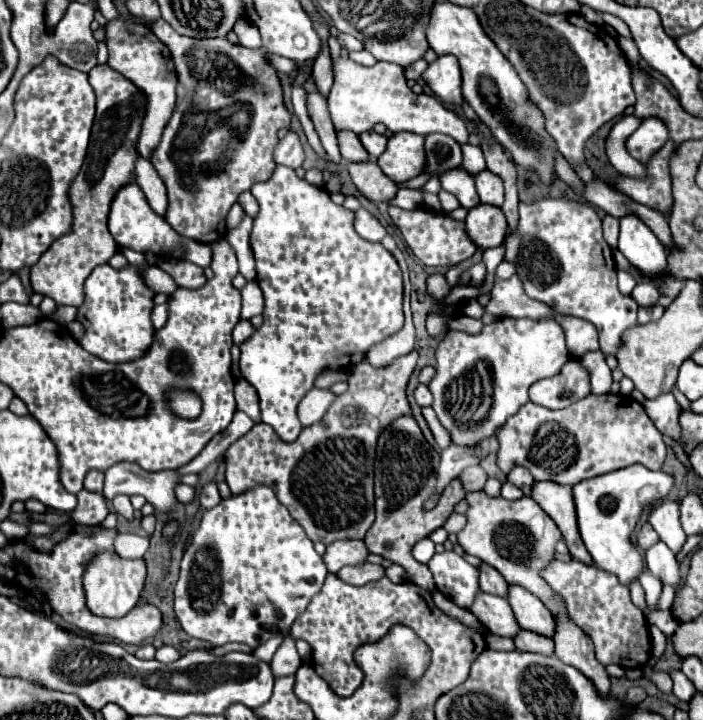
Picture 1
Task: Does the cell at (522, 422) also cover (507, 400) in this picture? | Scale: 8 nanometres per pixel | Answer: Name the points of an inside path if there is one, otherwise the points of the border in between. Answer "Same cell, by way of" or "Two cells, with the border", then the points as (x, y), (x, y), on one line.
Two cells, with the border (495, 436), (501, 425), (506, 424), (529, 401)

